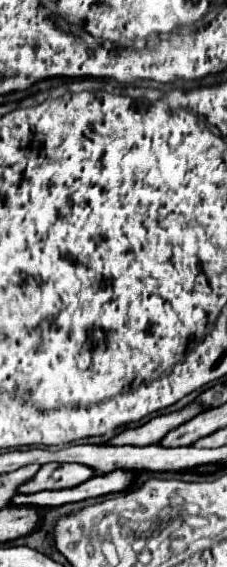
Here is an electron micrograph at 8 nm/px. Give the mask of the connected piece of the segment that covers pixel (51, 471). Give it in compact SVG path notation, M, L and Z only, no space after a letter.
M46 463L30 481L26 481L26 485L22 485L20 493L38 493L46 489L68 489L68 487L80 485L82 481L88 481L94 475L96 471L88 465Z

